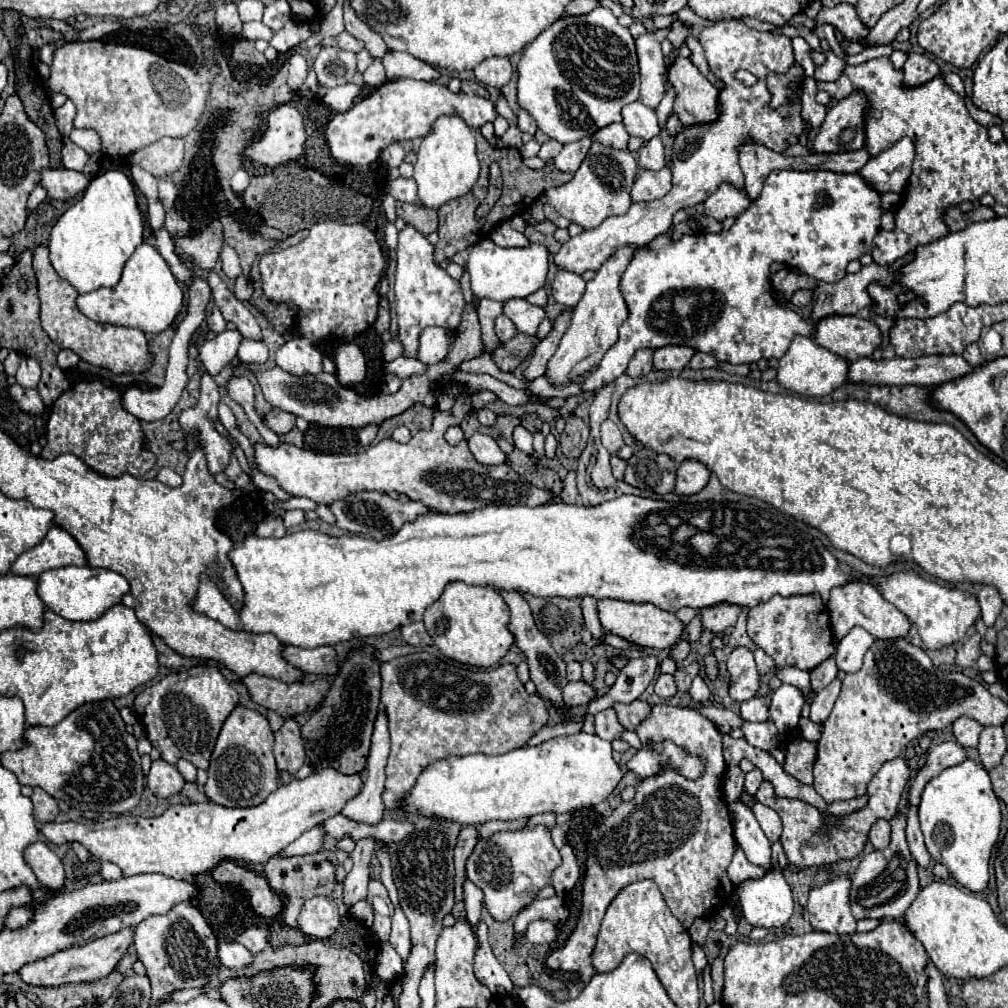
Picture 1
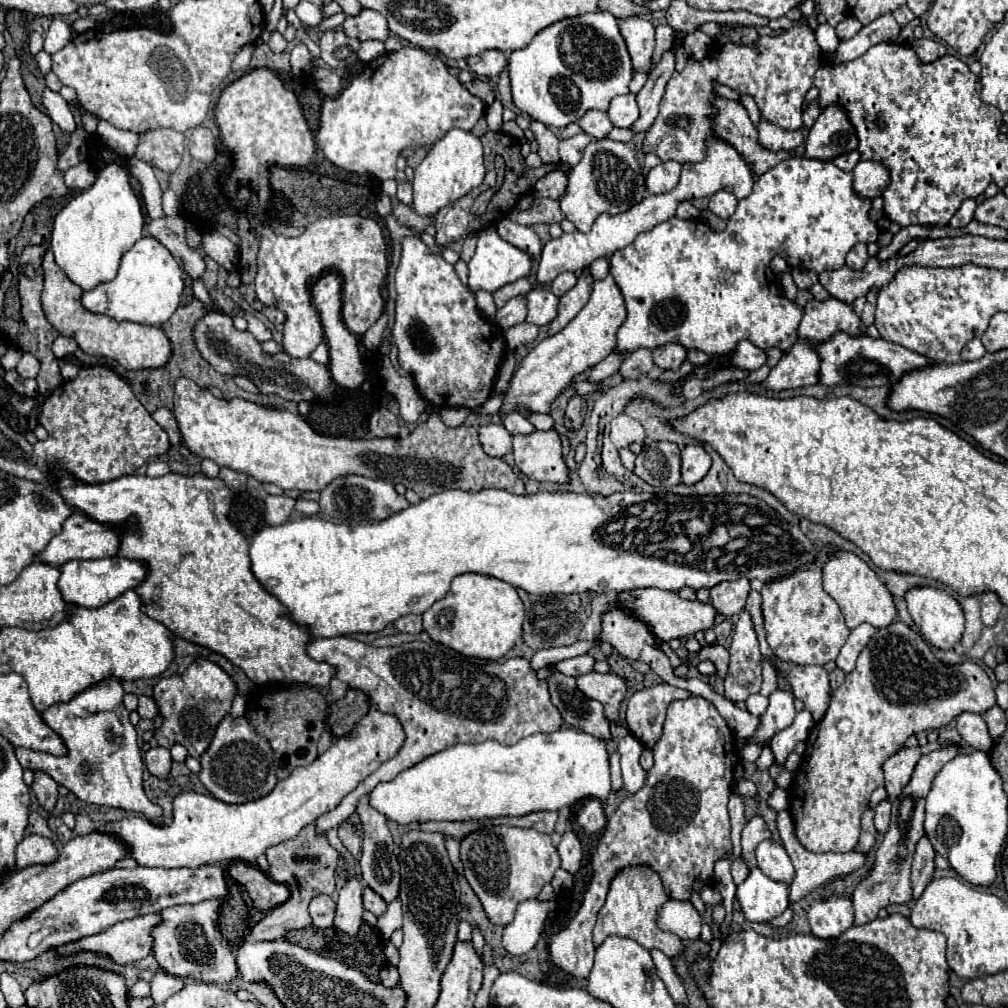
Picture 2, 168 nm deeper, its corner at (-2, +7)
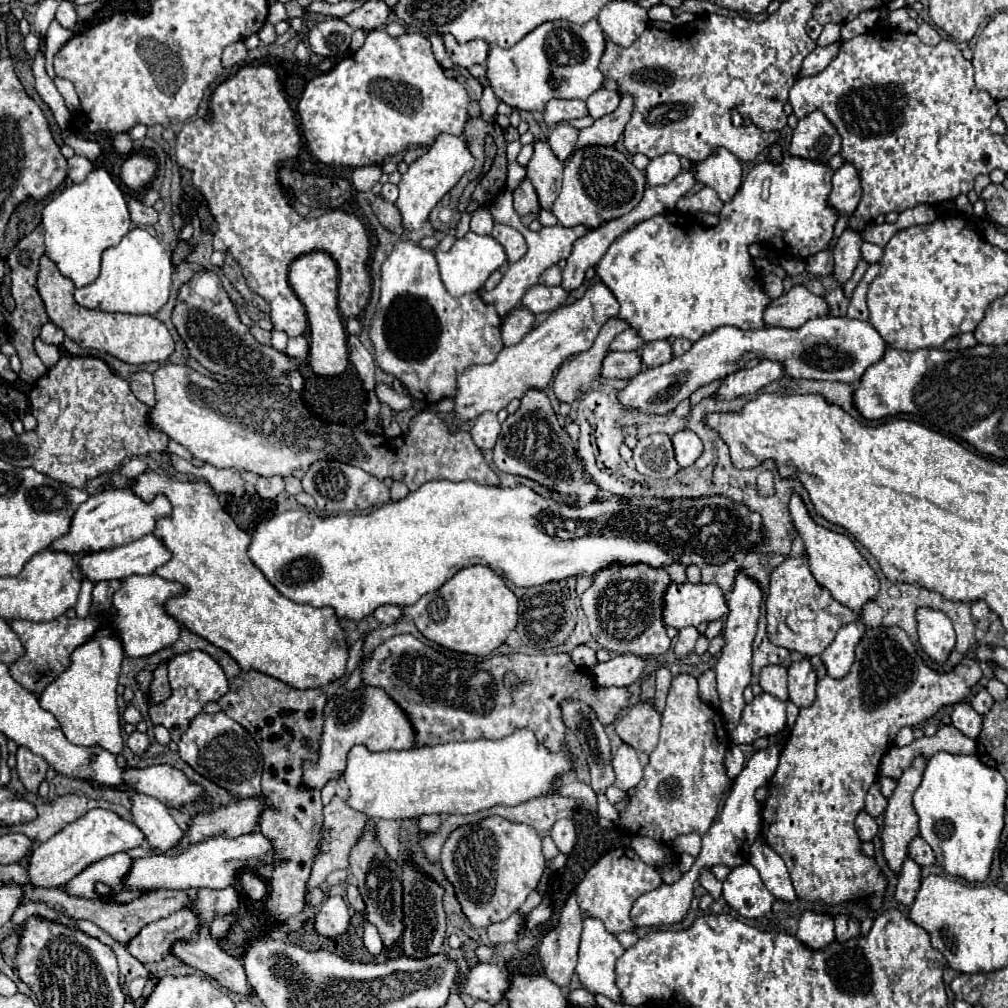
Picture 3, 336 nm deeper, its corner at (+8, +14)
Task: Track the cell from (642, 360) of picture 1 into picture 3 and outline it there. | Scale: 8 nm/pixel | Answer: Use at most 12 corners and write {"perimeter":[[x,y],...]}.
{"perimeter":[[610,352],[600,374],[632,378],[642,370],[640,354]]}

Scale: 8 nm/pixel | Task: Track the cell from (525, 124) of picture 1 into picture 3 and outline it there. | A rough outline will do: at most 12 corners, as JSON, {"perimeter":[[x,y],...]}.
{"perimeter":[[534,142],[526,170],[550,208],[560,194],[564,164],[548,142]]}

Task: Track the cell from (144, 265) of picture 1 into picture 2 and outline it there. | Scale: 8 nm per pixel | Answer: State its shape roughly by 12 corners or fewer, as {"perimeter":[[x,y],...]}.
{"perimeter":[[154,237],[122,255],[82,305],[162,325],[178,309],[182,267]]}

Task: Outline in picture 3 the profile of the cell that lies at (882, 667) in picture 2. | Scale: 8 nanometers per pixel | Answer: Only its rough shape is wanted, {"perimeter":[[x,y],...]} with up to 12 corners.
{"perimeter":[[866,628],[818,680],[768,784],[762,836],[798,898],[886,882],[854,818],[900,728],[966,700],[982,670],[932,670]]}

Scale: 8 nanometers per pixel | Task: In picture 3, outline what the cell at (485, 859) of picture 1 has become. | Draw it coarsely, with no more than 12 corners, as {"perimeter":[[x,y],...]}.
{"perimeter":[[500,816],[452,830],[440,862],[476,928],[538,886],[542,842]]}

